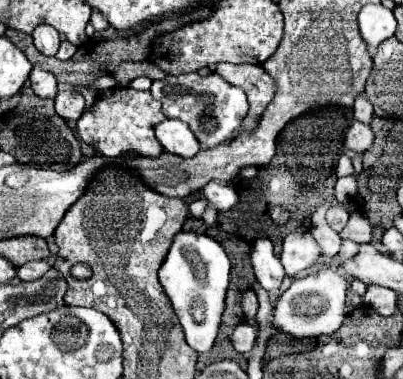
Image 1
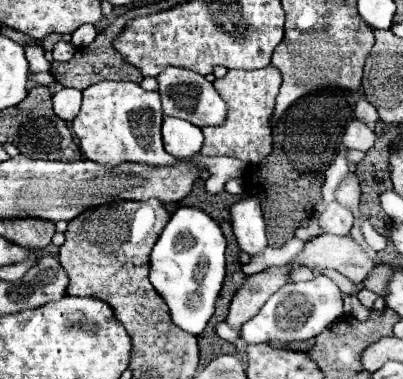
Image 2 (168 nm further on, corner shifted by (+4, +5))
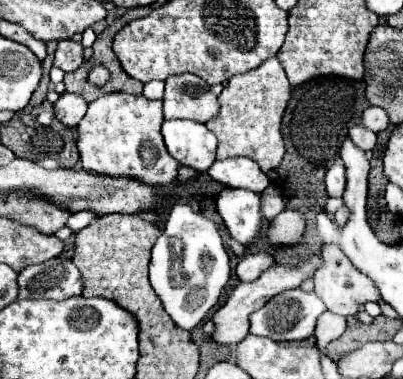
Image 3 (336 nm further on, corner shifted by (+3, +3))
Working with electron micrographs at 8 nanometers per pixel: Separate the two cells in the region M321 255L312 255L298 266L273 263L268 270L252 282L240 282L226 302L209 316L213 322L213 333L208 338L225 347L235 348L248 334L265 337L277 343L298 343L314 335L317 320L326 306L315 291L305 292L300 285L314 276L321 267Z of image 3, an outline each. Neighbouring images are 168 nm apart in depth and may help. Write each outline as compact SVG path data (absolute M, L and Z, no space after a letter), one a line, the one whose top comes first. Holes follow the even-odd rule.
M312 255L308 260L298 266L273 263L268 270L264 270L261 276L252 282L240 282L240 284L232 290L226 302L221 305L217 312L209 316L209 319L213 322L214 330L213 333L208 334L208 338L216 344L235 348L243 338L246 338L248 334L250 334L249 316L252 312L261 309L273 296L277 296L286 290L300 288L304 280L308 280L314 276L315 270L321 267L322 262L323 258L321 255Z
M301 288L286 290L268 300L261 309L249 316L250 334L265 337L277 343L298 343L314 335L317 320L326 306L315 291L305 292Z

